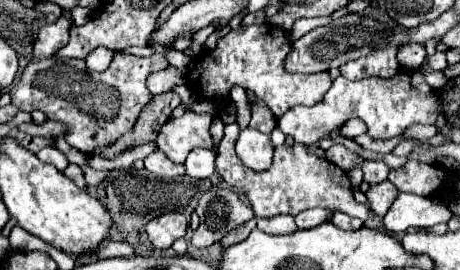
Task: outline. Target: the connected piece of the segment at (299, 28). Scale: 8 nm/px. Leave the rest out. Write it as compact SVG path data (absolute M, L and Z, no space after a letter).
M331 17L299 18L293 23L291 31L287 33L287 39L289 39L289 43L293 43L293 41L297 41L297 39L303 37L305 33L308 33L319 26L327 25L330 22Z

